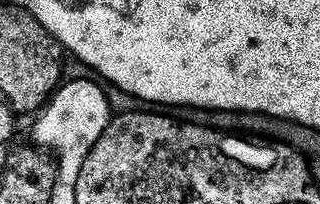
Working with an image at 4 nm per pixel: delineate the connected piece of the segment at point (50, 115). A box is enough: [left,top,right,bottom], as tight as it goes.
[32,80,112,174]

